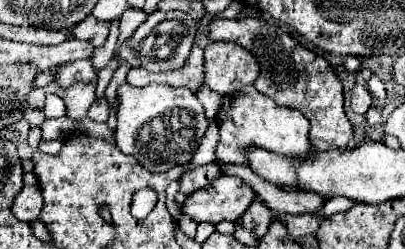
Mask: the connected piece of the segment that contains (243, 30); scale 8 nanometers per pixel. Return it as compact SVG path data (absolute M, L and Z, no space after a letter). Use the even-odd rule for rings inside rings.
M262 18L242 20L212 20L208 28L208 42L238 42L250 50L262 66L264 78L254 82L254 88L270 96L276 104L290 104L310 120L310 142L316 150L346 148L352 138L352 124L344 114L342 84L334 68L322 56L298 44L284 24L268 26Z

